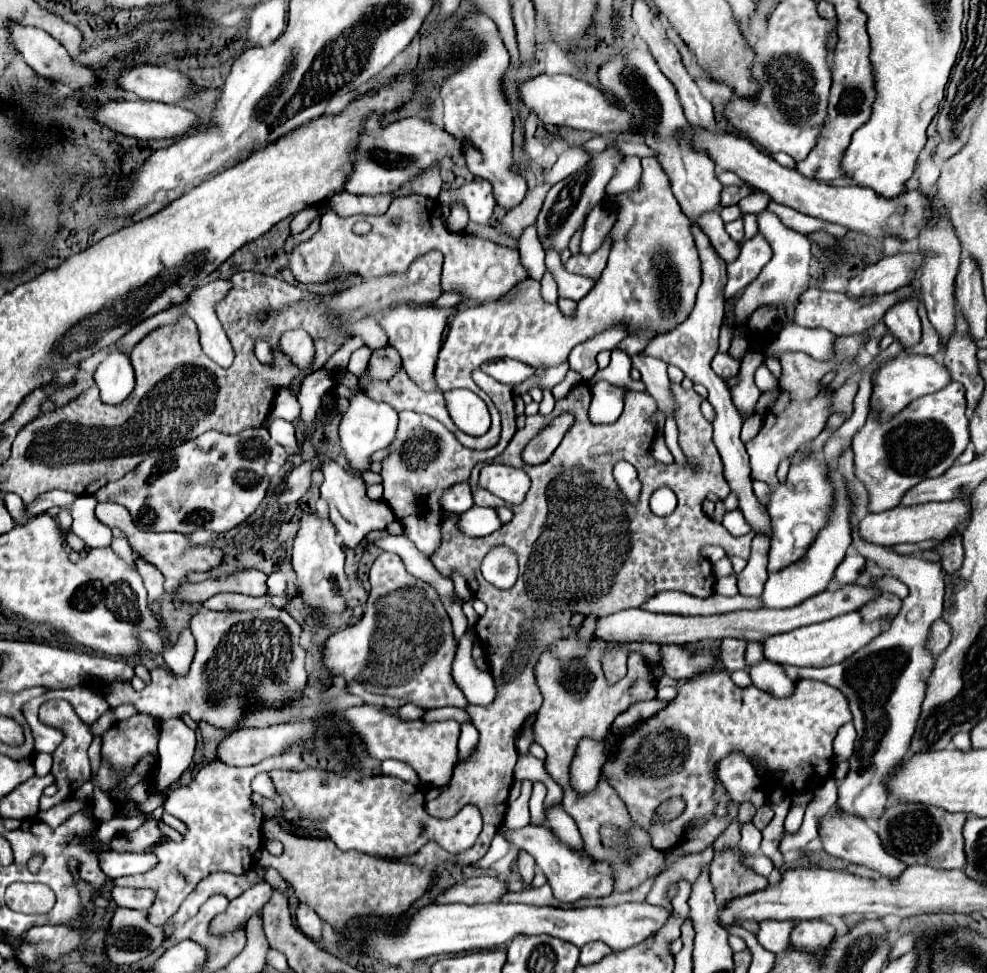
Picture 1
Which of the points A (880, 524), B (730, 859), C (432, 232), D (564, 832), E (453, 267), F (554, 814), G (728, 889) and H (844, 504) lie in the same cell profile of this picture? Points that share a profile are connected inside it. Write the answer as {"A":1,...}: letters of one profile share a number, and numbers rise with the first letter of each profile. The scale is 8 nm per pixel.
{"A":1,"B":2,"C":3,"D":4,"E":3,"F":4,"G":2,"H":5}

